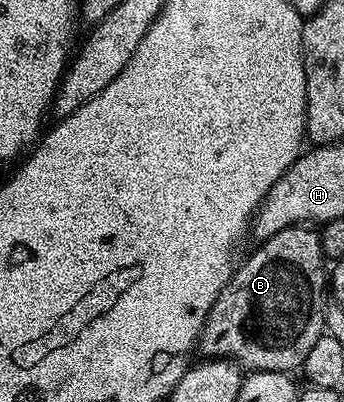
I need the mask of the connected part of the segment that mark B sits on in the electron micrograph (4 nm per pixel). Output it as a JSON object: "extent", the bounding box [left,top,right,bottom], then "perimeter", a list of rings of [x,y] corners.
{"extent":[199,224,327,372],"perimeter":[[[302,224],[300,226],[292,226],[291,228],[283,228],[283,232],[275,232],[275,236],[264,239],[258,246],[261,247],[259,247],[242,266],[240,263],[240,265],[234,269],[232,276],[229,278],[229,282],[219,292],[219,296],[207,316],[205,326],[201,330],[199,350],[205,353],[202,355],[204,355],[206,359],[223,358],[232,360],[236,362],[238,366],[249,372],[254,370],[293,372],[293,369],[296,371],[303,366],[308,352],[314,347],[315,342],[319,340],[325,328],[325,312],[327,309],[327,259],[321,247],[321,235],[312,225]]]}

